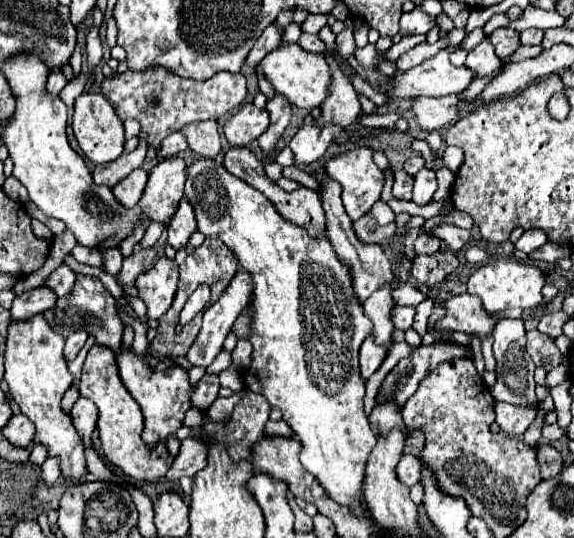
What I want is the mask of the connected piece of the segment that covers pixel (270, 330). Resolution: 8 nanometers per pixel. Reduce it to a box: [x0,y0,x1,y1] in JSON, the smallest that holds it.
[186,158,376,516]

